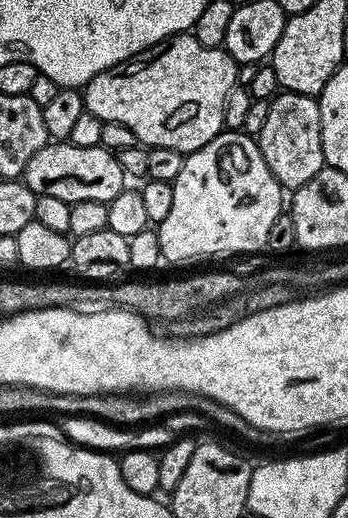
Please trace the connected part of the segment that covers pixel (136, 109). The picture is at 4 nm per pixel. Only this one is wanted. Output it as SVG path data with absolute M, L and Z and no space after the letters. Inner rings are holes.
M191 33L172 35L154 47L148 47L142 55L136 55L128 63L120 63L99 73L83 88L85 110L99 117L102 123L127 125L135 133L138 144L146 148L162 147L182 153L198 151L221 134L225 127L223 105L227 105L227 93L237 84L239 64L228 54L224 46L199 45Z

